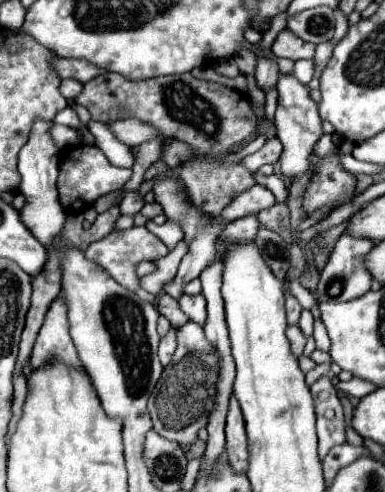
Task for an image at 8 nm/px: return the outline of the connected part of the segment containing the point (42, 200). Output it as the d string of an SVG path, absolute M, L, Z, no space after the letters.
M35 119L31 135L27 145L19 153L19 173L23 177L21 181L21 193L27 197L25 207L19 211L21 221L27 225L27 229L45 245L51 247L53 239L61 233L65 223L65 207L59 201L57 193L57 175L59 175L59 149L53 143L51 137L51 125L53 121L47 119Z

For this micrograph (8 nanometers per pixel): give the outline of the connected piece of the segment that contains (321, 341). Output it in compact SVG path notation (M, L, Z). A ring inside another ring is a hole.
M321 319L315 321L315 333L313 335L315 335L315 341L317 341L317 349L327 351L329 349L329 335L327 335L327 329L325 329Z

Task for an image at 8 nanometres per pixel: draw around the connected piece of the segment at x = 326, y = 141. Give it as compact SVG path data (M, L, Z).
M321 135L321 139L315 143L315 155L317 157L325 157L329 153L333 153L337 149L337 145L331 141L331 135Z

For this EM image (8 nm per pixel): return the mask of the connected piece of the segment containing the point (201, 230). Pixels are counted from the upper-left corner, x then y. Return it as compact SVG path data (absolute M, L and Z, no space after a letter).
M167 171L167 173L155 175L153 181L155 181L155 185L153 185L155 201L163 207L163 213L167 215L167 219L175 221L175 223L183 229L183 233L185 233L183 241L185 241L185 245L187 245L187 253L185 253L185 257L183 257L183 261L181 261L181 265L179 265L177 277L175 277L171 283L167 283L165 289L163 289L165 293L169 293L169 295L173 295L173 297L177 299L177 297L183 295L183 285L187 285L191 279L199 277L199 275L217 259L215 243L217 243L219 233L225 229L225 225L227 225L229 221L207 217L201 209L197 209L195 203L189 199L187 187L181 183L179 175L171 175L171 171Z

